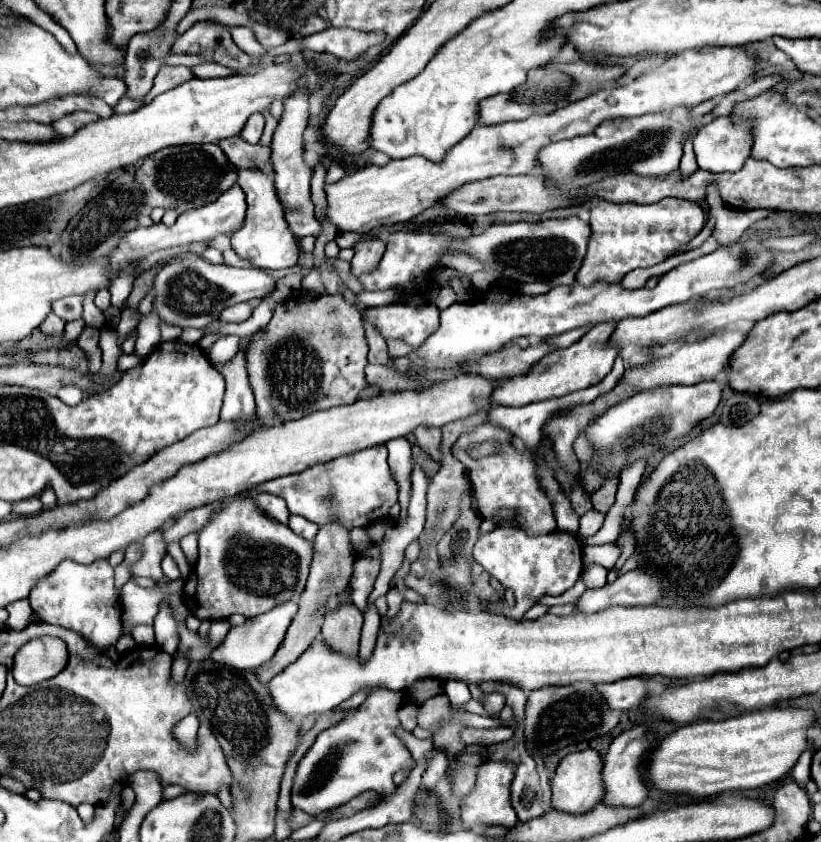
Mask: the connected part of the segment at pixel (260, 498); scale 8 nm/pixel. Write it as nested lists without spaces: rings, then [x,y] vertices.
[[[258,493],[254,499],[256,499],[256,503],[260,503],[260,509],[266,511],[266,515],[272,515],[280,523],[288,523],[290,513],[286,509],[284,499],[280,499],[276,495],[270,495],[270,493]]]

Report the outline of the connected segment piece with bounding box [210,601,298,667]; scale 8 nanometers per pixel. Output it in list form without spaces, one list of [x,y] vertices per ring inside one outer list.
[[[288,601],[288,603],[282,603],[280,607],[274,607],[268,613],[248,619],[244,625],[232,627],[228,637],[212,651],[210,659],[216,659],[218,663],[228,663],[230,667],[260,667],[262,663],[266,663],[268,659],[274,657],[296,611],[298,611],[296,601]]]

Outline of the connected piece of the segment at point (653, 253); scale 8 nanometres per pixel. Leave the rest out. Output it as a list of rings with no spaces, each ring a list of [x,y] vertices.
[[[662,199],[653,204],[640,205],[637,203],[612,203],[599,200],[590,210],[590,241],[588,241],[588,253],[584,257],[584,263],[576,275],[576,281],[580,285],[594,285],[596,281],[602,283],[620,283],[622,277],[628,271],[634,271],[638,267],[652,267],[656,263],[662,263],[666,257],[670,257],[676,249],[684,247],[688,241],[692,241],[704,227],[706,215],[698,203],[684,201],[684,199]]]

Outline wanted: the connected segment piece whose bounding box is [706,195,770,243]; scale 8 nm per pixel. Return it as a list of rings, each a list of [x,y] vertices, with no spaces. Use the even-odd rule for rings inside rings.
[[[708,195],[706,199],[708,207],[710,207],[710,215],[714,217],[716,225],[712,231],[712,237],[718,243],[728,243],[732,239],[738,239],[740,235],[744,235],[756,221],[760,221],[762,217],[766,217],[770,211],[764,209],[754,209],[754,211],[736,211],[732,207],[728,207],[720,195]]]

